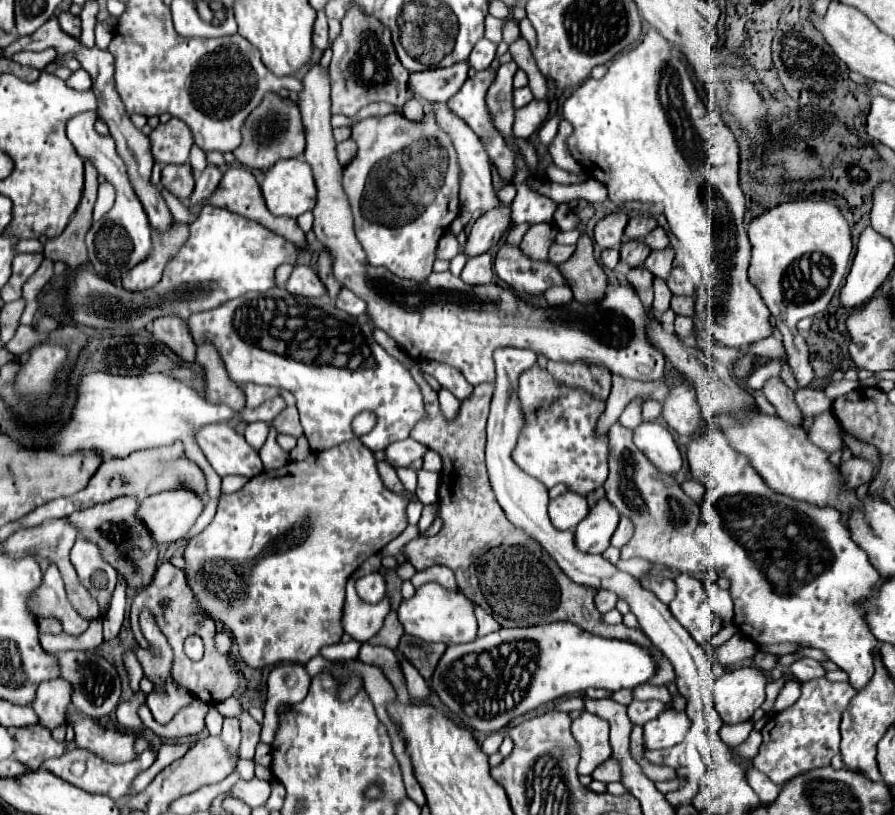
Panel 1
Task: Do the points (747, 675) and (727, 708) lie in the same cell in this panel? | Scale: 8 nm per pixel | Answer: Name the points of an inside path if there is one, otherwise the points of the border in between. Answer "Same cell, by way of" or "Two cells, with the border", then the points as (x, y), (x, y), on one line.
Same cell, by way of (734, 681)

